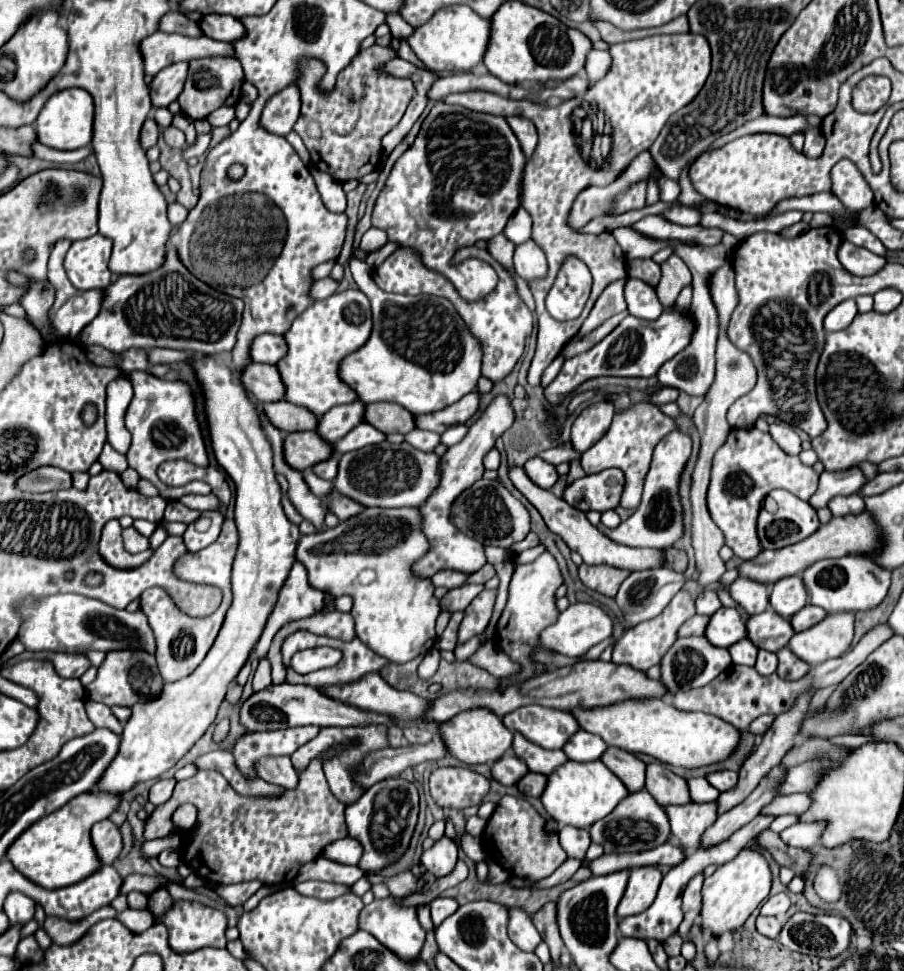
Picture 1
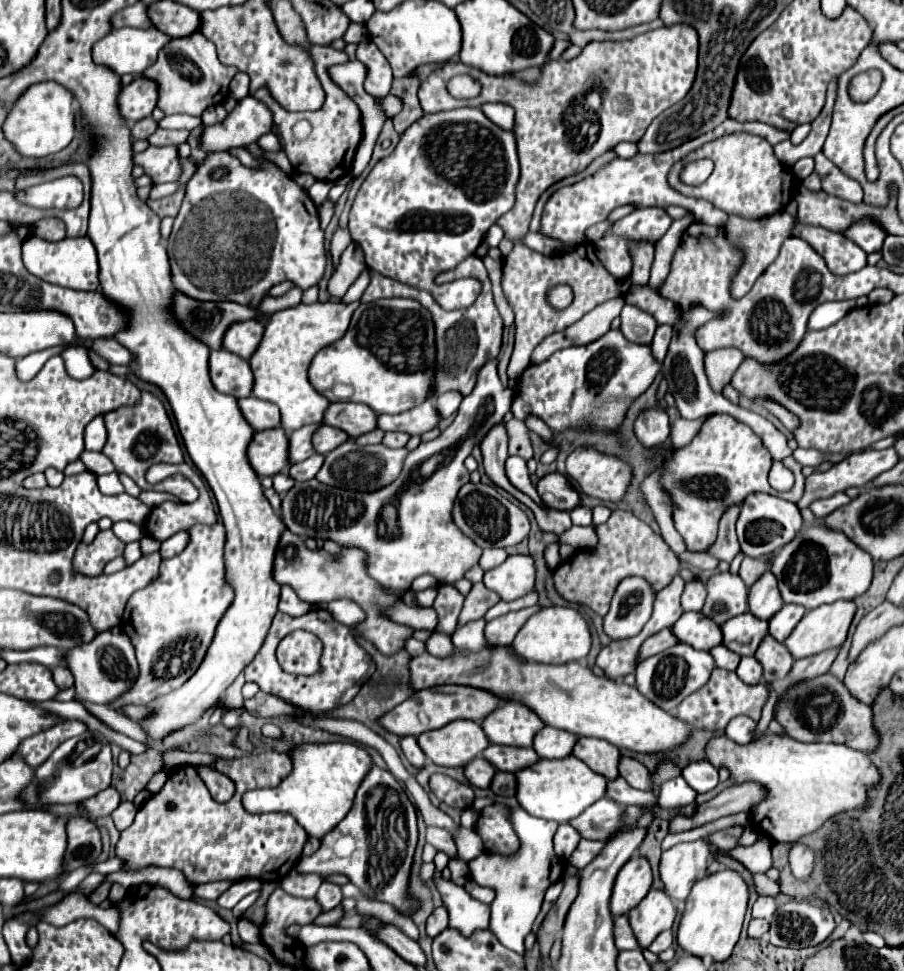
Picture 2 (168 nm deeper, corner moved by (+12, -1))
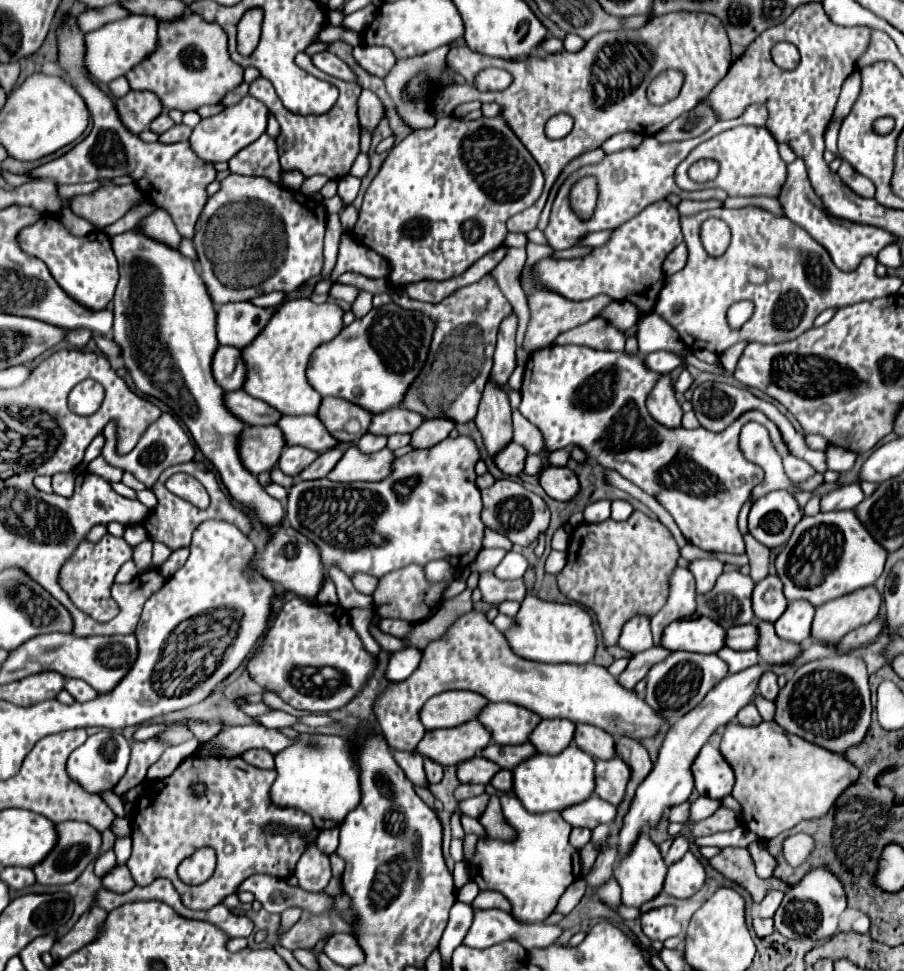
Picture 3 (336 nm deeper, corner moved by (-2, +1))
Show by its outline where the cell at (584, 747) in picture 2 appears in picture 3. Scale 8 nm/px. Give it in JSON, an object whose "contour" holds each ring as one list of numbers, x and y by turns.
{"contour":[[576,724,574,742,580,750,588,752,596,760,608,760,616,754,616,740,612,734,604,732,602,728,588,726,588,724]]}

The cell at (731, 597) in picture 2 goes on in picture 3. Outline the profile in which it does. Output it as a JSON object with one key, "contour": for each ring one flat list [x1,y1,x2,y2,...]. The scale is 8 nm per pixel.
{"contour":[[738,570,724,572,708,594,696,596,696,612,716,620,724,628,748,624,754,620,752,590,754,580,750,576,744,576]]}

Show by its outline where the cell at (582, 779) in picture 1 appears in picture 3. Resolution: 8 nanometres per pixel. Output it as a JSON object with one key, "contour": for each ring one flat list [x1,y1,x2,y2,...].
{"contour":[[570,744,564,752,556,756,548,754,534,754,524,764,514,768,514,792,518,800,524,804,528,812,562,812,568,806,580,804,592,796,596,788,596,762,590,754,582,752,574,744]]}

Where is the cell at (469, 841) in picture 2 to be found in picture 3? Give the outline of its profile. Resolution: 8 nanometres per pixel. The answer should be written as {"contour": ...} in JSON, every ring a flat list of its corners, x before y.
{"contour":[[462,814,462,828,464,828,466,834,476,834,480,840,486,838,486,834,484,834,484,830,482,830,482,824,480,824,478,820,474,820,474,818,464,816,464,814]]}

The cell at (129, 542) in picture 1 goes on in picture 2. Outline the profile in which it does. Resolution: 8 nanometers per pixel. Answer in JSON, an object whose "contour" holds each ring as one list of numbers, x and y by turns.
{"contour":[[112,530,98,532,92,544,78,544,72,568,82,576,100,576,102,568,110,560,122,556,124,546,124,542,118,542,118,538,114,538]]}

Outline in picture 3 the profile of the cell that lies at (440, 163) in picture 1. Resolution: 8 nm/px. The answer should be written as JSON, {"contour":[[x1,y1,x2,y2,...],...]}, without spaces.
{"contour":[[438,118,432,128,414,130,390,150,364,194,352,236,388,260,392,286,420,280,448,280,464,274,478,258,498,248,508,234,506,220,530,208,540,198,542,186,544,176,540,166,520,144,520,138,506,128,504,118]]}

